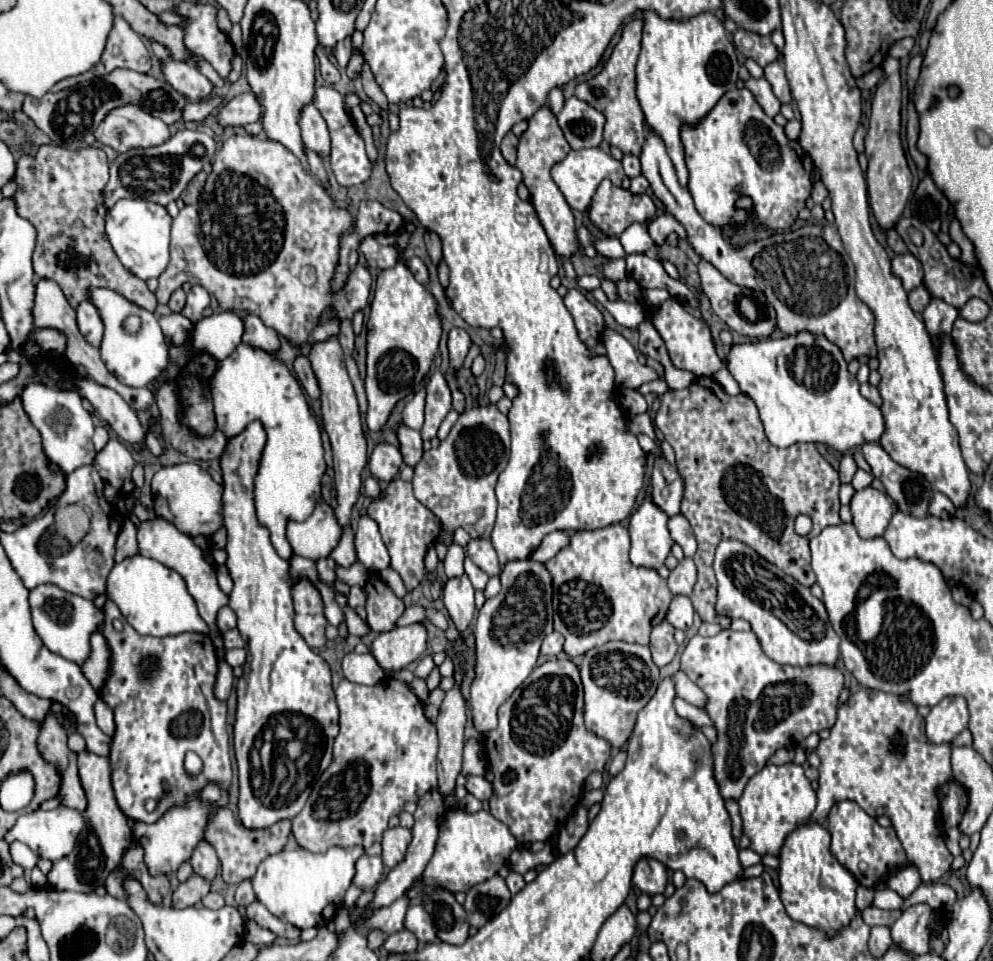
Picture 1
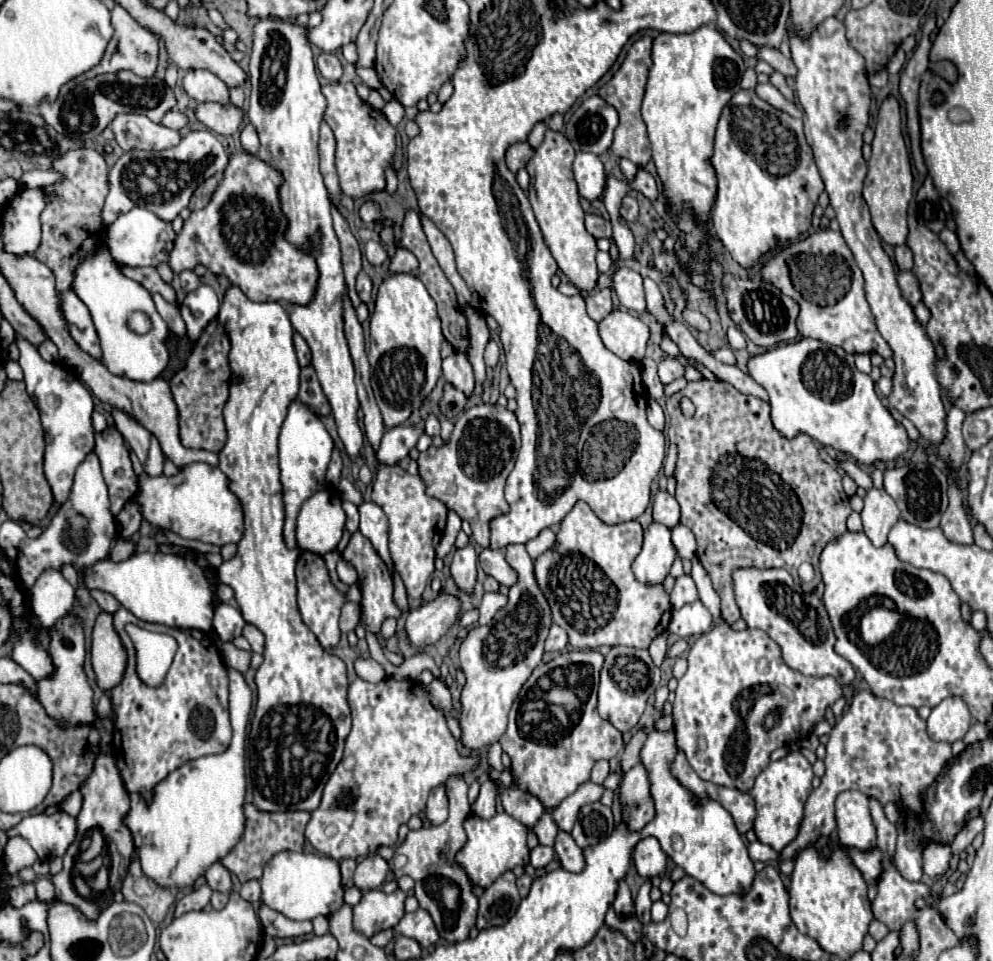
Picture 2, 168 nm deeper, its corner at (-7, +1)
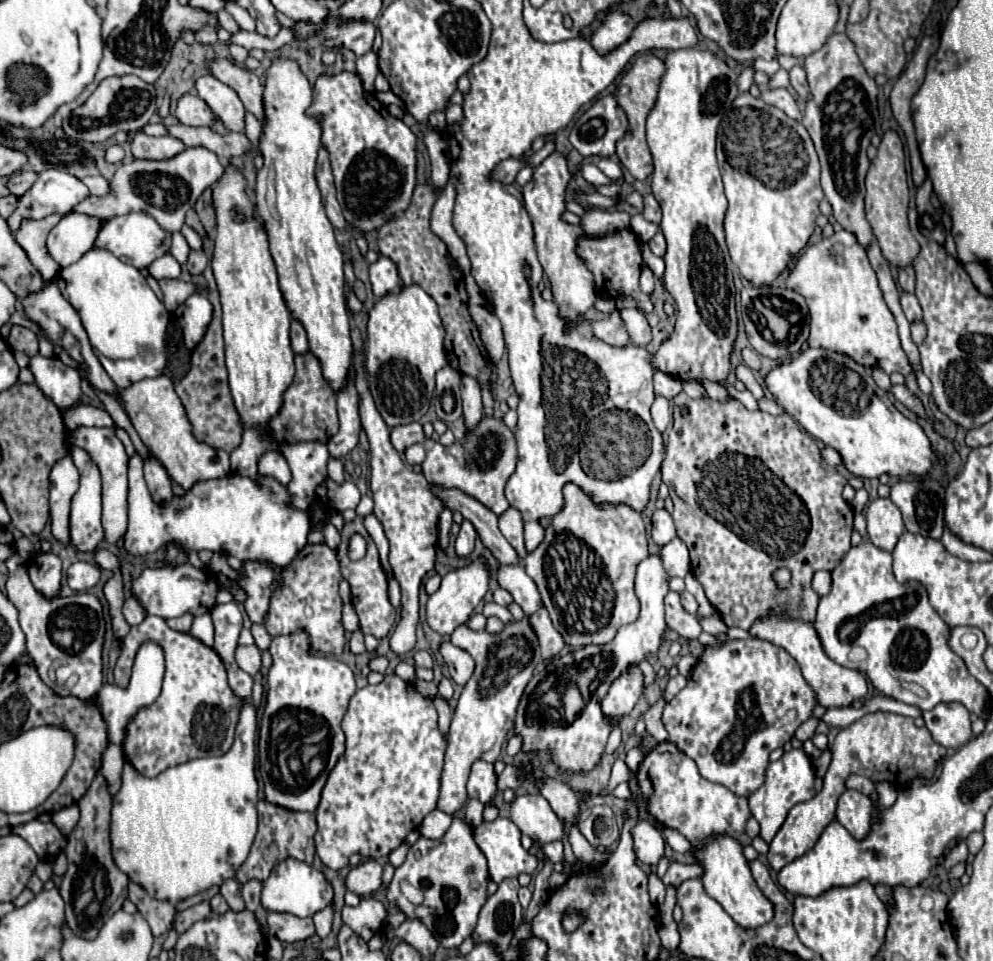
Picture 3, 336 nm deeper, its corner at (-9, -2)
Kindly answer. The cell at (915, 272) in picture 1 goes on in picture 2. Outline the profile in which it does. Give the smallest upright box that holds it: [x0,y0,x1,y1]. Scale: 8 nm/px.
[897,271,921,307]

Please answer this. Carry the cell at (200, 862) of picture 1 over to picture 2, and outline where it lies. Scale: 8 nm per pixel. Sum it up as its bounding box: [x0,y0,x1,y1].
[205,863,231,895]

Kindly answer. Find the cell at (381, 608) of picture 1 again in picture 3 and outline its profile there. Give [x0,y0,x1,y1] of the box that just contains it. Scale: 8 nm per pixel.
[337,516,397,638]

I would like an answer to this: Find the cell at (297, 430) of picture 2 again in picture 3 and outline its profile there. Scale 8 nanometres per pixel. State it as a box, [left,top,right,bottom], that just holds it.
[279,440,329,510]

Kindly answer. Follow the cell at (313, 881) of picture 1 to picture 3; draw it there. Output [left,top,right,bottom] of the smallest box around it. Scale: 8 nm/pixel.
[261,858,333,918]

